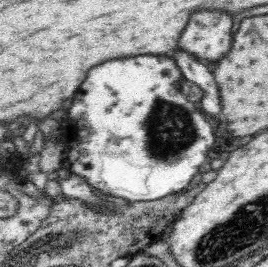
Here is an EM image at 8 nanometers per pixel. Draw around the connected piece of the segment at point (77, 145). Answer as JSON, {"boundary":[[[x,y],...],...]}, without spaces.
{"boundary":[[[142,54],[94,66],[76,92],[67,119],[60,122],[61,138],[66,144],[63,167],[84,176],[92,187],[127,201],[153,201],[186,189],[194,174],[200,172],[200,166],[209,161],[208,151],[215,136],[212,123],[180,90],[183,79],[181,69],[170,54]]]}

